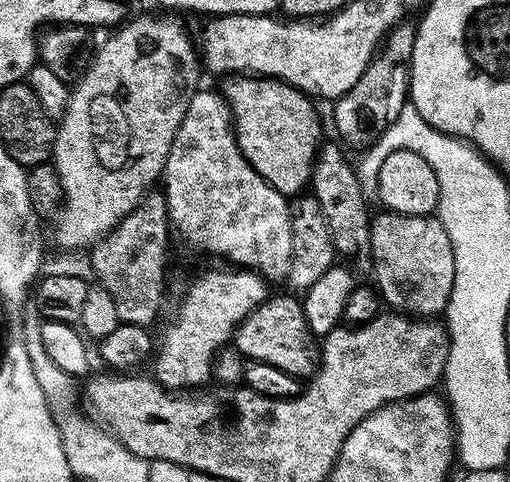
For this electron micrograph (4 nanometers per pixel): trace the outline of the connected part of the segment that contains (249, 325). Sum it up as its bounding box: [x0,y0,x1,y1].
[237,293,319,379]

